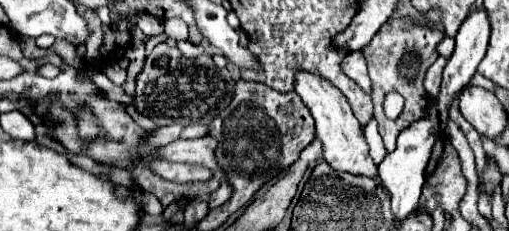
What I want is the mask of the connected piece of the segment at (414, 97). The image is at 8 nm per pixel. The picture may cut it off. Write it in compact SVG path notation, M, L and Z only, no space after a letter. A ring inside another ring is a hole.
M391 17L379 29L379 33L371 39L371 43L361 49L361 53L365 55L367 67L369 67L371 99L373 99L373 105L375 105L375 119L379 123L379 133L385 141L387 153L391 153L395 149L397 135L407 125L411 125L415 119L423 119L427 115L427 109L429 109L433 97L429 95L429 101L427 101L427 91L423 87L423 77L425 77L427 69L439 57L437 45L443 41L443 37L445 37L445 33L437 25L419 25L419 21L415 21L413 17L403 17L403 19ZM389 91L397 91L405 97L405 109L403 109L403 113L397 121L387 119L385 113L383 113L383 97Z

